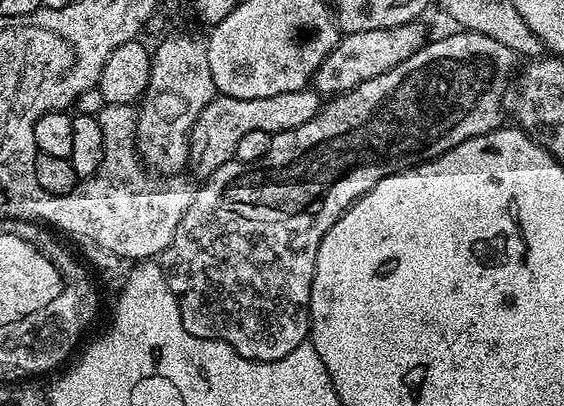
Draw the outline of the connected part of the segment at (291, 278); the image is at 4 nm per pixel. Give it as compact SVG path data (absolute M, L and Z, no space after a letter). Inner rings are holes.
M454 31L448 37L443 37L440 41L428 40L423 48L419 49L405 63L385 71L385 75L377 75L377 79L363 81L355 89L350 89L348 93L340 93L332 96L331 101L320 108L309 123L301 123L293 131L281 131L272 136L269 143L269 151L265 158L264 169L256 168L254 171L243 171L247 173L235 173L237 168L234 160L225 162L217 171L213 171L211 176L206 178L196 188L193 203L189 203L189 211L181 215L181 223L177 223L177 231L169 243L169 247L161 254L161 264L163 266L163 278L169 283L169 291L177 299L181 307L181 323L185 323L185 331L189 335L197 335L201 339L213 339L214 341L224 341L241 355L250 361L276 361L285 355L289 355L299 345L304 344L309 337L309 326L311 323L311 312L309 311L309 299L311 298L311 284L315 274L315 264L317 263L317 251L321 247L321 239L345 215L349 207L357 199L361 199L381 179L385 179L394 173L400 173L406 169L412 169L415 165L424 165L435 157L448 153L453 147L457 147L462 141L473 139L477 135L492 133L500 128L503 113L499 110L499 104L503 101L503 92L507 89L507 84L512 84L517 73L517 55L509 47L497 43L497 39L489 39L489 35L480 33L468 33L466 31Z

